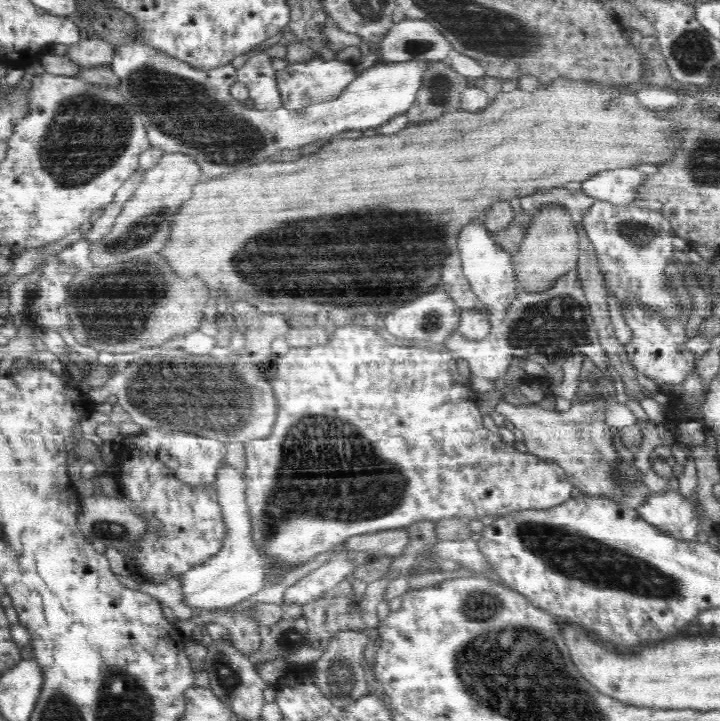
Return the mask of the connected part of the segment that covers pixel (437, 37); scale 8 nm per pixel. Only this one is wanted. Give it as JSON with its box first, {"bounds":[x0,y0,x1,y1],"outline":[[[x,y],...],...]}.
{"bounds":[377,18,453,62],"outline":[[[406,18],[386,33],[382,43],[377,44],[381,62],[406,62],[418,59],[443,60],[453,51],[452,44],[427,20]]]}

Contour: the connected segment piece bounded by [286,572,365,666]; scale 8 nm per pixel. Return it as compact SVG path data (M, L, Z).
M350 572L350 575L344 578L340 584L337 584L334 588L330 588L331 590L327 596L302 605L303 615L308 619L307 642L287 655L286 660L288 660L289 664L295 663L297 666L301 666L302 664L315 663L324 654L324 651L330 644L331 638L337 632L343 630L362 631L365 629L365 624L361 619L361 613L358 607L360 602L354 600L353 581L354 575L353 572Z

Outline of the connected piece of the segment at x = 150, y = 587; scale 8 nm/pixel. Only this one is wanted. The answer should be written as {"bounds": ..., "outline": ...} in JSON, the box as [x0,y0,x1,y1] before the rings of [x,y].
{"bounds":[114,574,195,620],"outline":[[[114,574],[118,581],[128,589],[142,592],[156,598],[161,604],[164,603],[170,607],[179,620],[190,619],[195,613],[194,609],[188,607],[184,601],[184,594],[181,589],[181,575],[175,575],[169,578],[165,583],[155,583],[148,579],[143,579],[140,584],[137,583],[136,577],[132,575],[123,576]]]}

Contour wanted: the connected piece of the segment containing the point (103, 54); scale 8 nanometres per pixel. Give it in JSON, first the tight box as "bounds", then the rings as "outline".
{"bounds":[65,33,116,69],"outline":[[[90,33],[89,38],[71,45],[65,56],[66,59],[75,62],[80,68],[88,69],[110,63],[115,54],[116,51],[112,45]]]}

